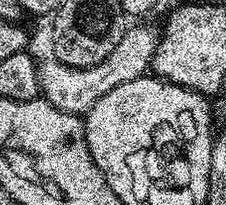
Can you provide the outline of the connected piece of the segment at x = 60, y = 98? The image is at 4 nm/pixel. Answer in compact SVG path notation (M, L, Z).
M132 24L122 40L118 40L118 48L114 48L114 52L110 52L102 64L94 64L90 68L74 68L55 60L41 61L41 95L47 102L54 104L54 108L83 116L95 102L102 100L102 96L118 88L118 84L130 84L130 80L138 80L149 73L157 41L157 31L152 31L148 26Z

